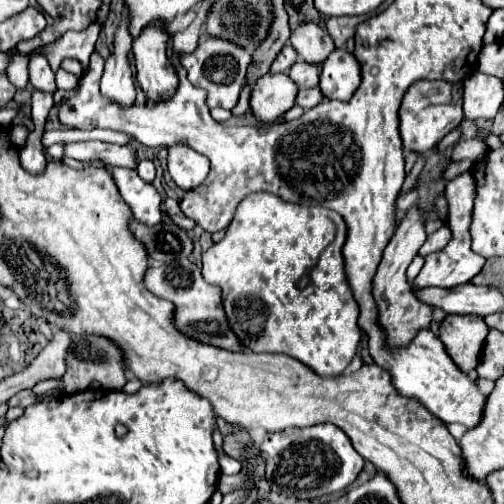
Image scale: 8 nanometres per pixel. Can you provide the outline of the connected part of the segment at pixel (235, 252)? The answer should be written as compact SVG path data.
M270 192L246 196L226 228L226 236L202 254L202 276L222 290L224 312L236 338L250 352L288 354L320 376L344 374L358 352L360 328L356 324L358 306L344 274L342 244L346 224L342 216L318 206L298 206L280 200Z

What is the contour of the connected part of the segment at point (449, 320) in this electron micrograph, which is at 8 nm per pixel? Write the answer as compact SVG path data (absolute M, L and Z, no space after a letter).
M446 316L440 324L440 340L448 356L462 372L478 366L488 326L478 316Z

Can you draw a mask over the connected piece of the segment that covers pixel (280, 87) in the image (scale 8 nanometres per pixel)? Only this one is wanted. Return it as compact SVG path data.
M264 74L252 88L250 108L260 122L276 122L286 110L294 106L298 88L286 74Z

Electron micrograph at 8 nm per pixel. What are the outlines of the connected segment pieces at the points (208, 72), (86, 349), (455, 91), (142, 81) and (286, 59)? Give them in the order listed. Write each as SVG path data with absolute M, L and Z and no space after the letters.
M206 36L204 40L198 42L194 52L184 52L178 56L180 64L188 72L188 80L196 88L204 88L208 92L206 106L208 108L226 108L232 110L238 102L240 90L244 86L246 70L252 62L252 54L246 52L246 48L222 38L222 36Z
M72 336L72 344L66 354L66 374L62 376L64 390L68 394L86 390L92 382L100 382L106 390L120 390L128 378L126 378L126 358L124 352L114 344L112 340L104 336Z
M418 80L406 90L400 110L400 138L402 146L408 152L424 154L434 150L438 142L452 132L464 118L462 112L462 84L444 82L444 80Z
M150 24L132 44L136 58L136 80L150 102L160 102L166 92L176 92L178 72L166 56L168 32L164 24Z
M286 44L282 48L282 52L276 56L276 60L272 62L270 72L288 72L290 66L294 64L294 60L296 60L296 52L294 52L294 48L290 44Z

